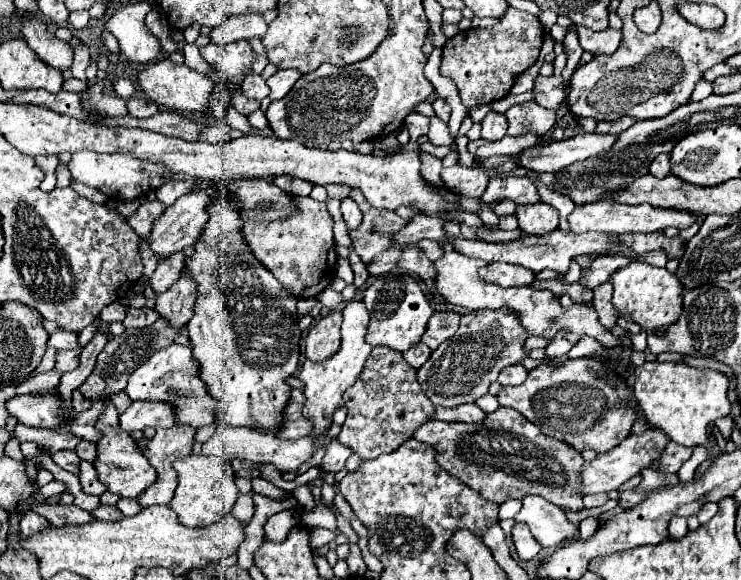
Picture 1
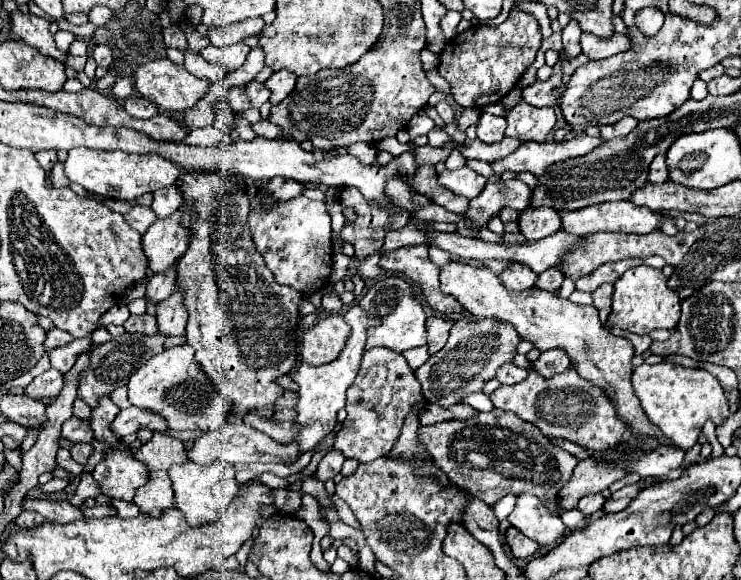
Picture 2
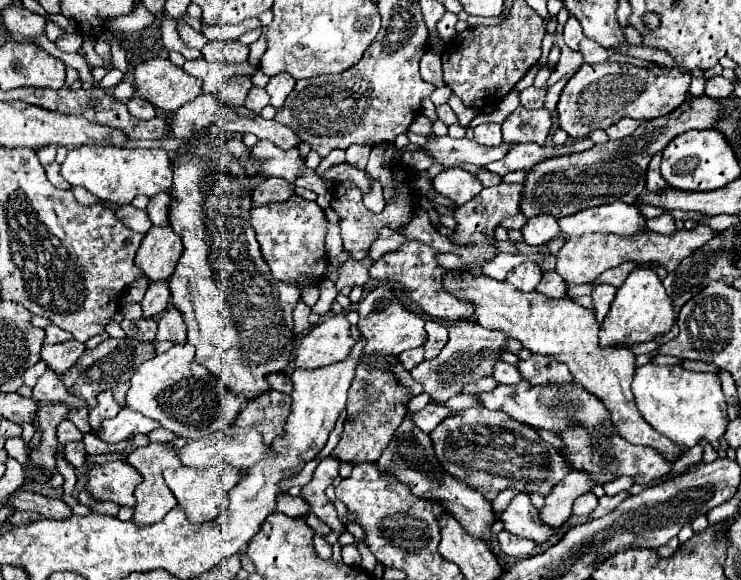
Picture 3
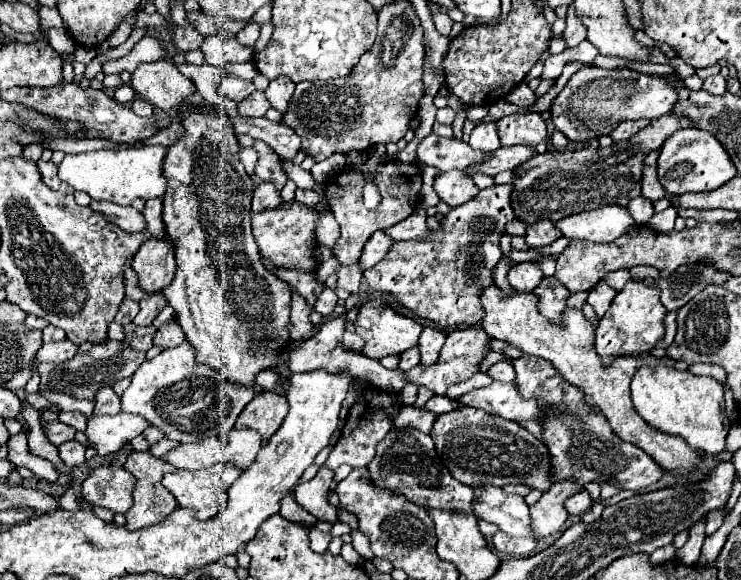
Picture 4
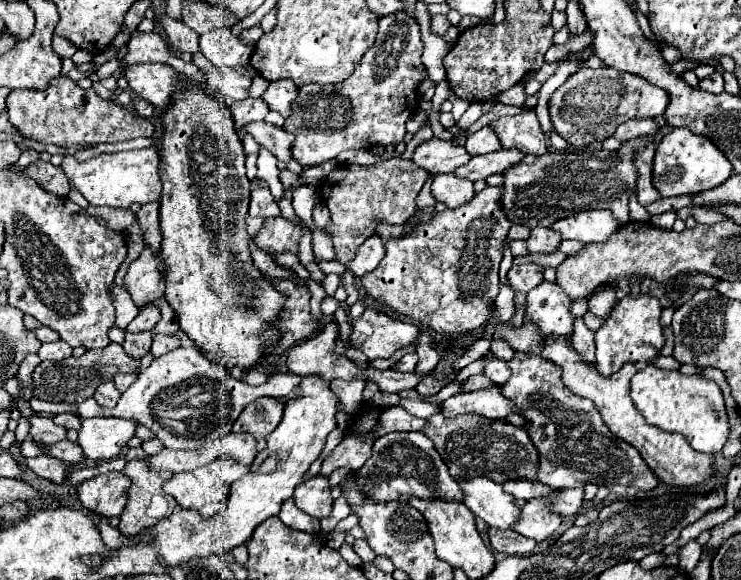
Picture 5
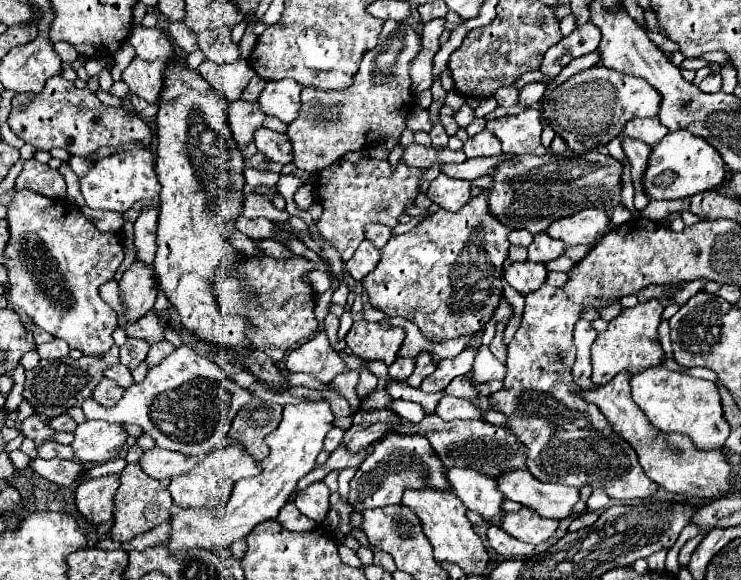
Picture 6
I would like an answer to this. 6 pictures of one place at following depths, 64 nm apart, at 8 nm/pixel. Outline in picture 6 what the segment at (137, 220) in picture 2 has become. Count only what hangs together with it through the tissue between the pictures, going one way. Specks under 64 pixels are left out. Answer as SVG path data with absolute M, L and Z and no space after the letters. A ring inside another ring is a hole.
M88 206L82 208L84 216L88 216L88 220L92 220L96 224L96 228L100 228L102 232L120 232L122 226L126 224L122 212L112 212L112 210L92 210Z

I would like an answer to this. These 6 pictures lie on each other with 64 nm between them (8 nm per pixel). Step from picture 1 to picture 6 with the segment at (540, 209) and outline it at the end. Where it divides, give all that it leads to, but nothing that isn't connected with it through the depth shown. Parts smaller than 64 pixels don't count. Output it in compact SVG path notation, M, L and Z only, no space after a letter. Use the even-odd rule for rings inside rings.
M546 232L534 234L532 244L528 246L528 260L530 262L548 262L564 254L564 242L548 236Z

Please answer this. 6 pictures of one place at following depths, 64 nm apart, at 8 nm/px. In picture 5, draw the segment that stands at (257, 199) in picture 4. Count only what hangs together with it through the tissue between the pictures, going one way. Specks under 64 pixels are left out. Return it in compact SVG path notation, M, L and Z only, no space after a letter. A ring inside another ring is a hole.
M252 186L252 200L250 200L250 216L261 217L278 214L278 204L266 186Z

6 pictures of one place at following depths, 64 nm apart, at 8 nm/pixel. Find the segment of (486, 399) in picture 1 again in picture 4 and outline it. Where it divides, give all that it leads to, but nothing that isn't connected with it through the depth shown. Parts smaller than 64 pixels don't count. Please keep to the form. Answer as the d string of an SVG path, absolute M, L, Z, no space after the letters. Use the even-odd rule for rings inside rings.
M432 396L424 408L428 408L430 412L438 412L438 414L446 414L452 412L458 407L458 403L454 399L442 398L442 396Z

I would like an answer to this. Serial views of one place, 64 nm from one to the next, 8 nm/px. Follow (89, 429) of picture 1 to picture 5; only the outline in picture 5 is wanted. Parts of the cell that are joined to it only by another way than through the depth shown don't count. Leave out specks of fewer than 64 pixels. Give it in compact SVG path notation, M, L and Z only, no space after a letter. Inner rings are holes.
M32 416L30 418L30 436L38 442L38 444L54 444L64 440L68 434L68 430L64 430L64 426L56 426L48 416Z

